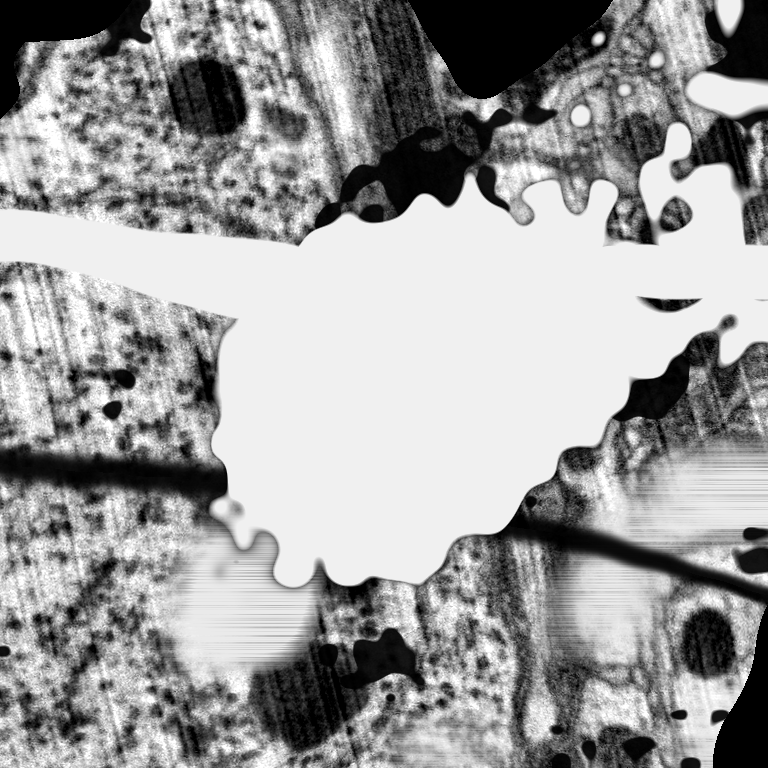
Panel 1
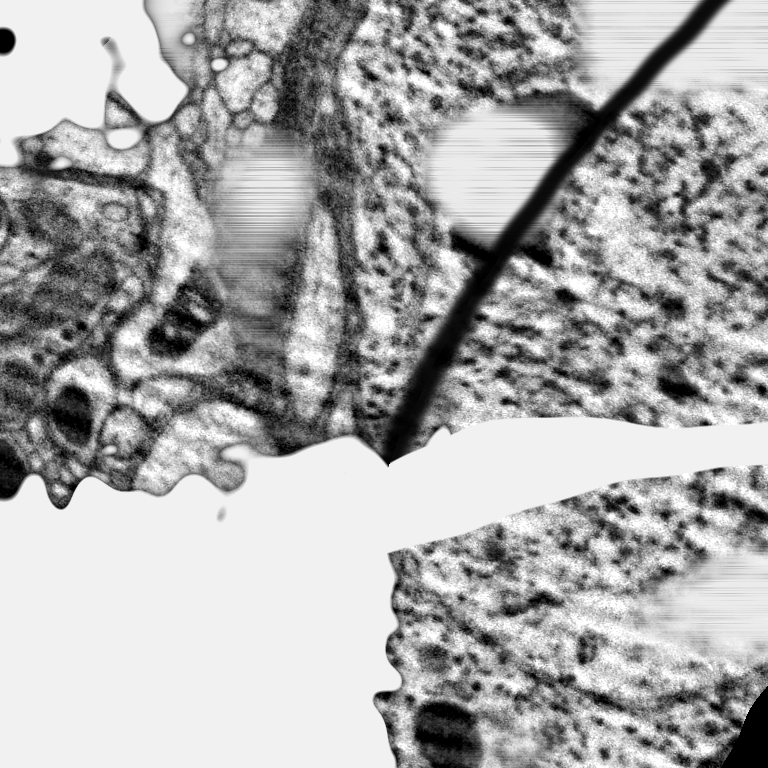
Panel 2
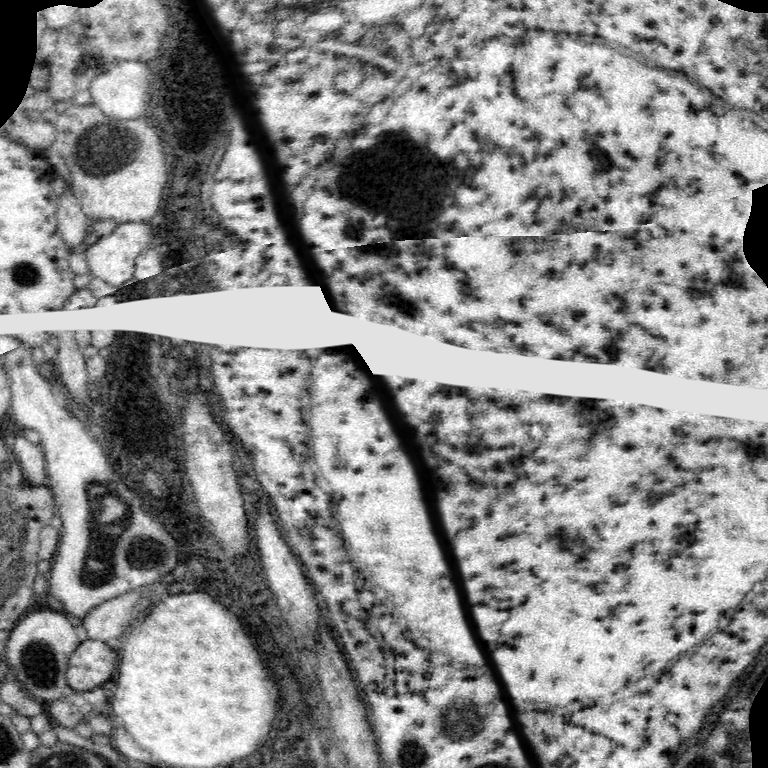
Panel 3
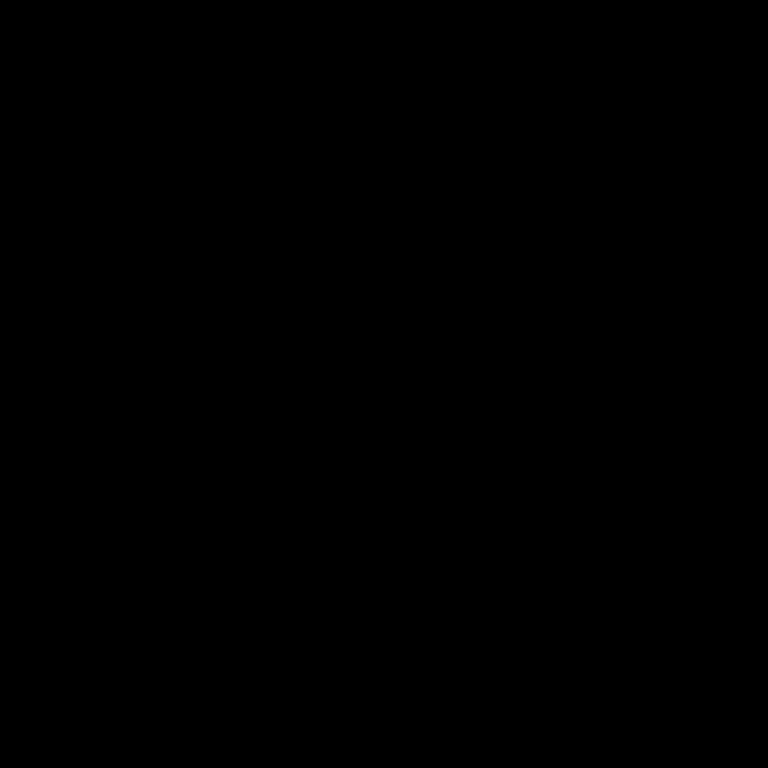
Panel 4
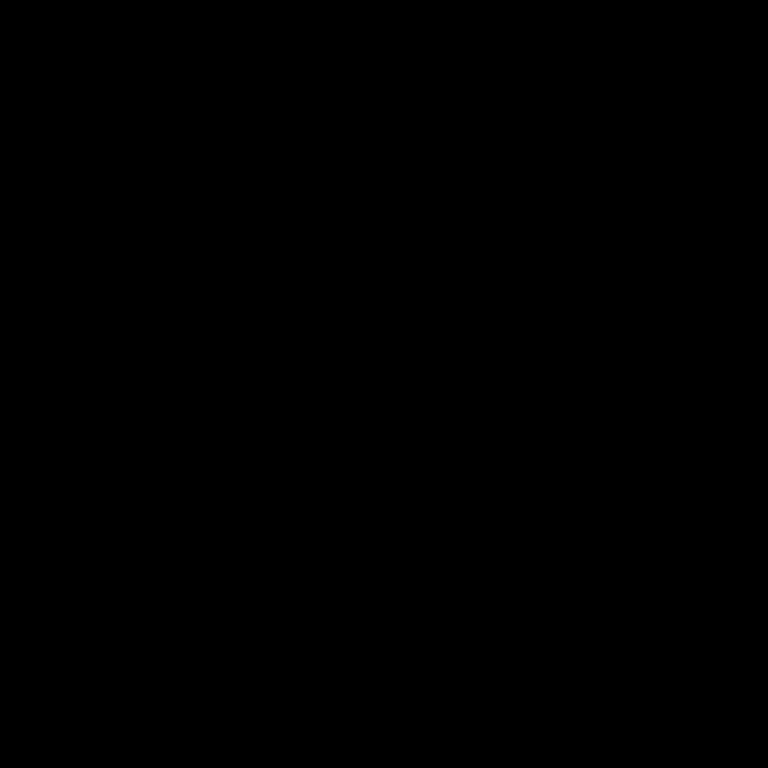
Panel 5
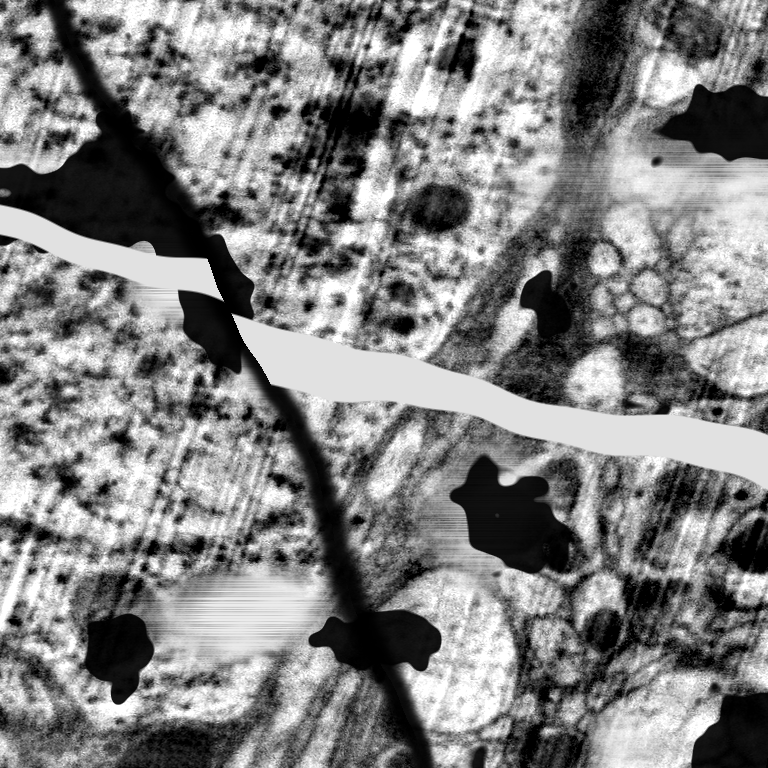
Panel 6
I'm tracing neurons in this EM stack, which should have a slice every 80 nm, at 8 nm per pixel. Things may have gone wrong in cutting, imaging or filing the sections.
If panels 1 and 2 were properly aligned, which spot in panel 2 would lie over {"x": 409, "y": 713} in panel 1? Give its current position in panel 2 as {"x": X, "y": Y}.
{"x": 467, "y": 69}

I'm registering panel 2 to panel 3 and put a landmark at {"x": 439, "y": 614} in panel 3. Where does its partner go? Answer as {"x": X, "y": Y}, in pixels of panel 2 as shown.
{"x": 440, "y": 551}

